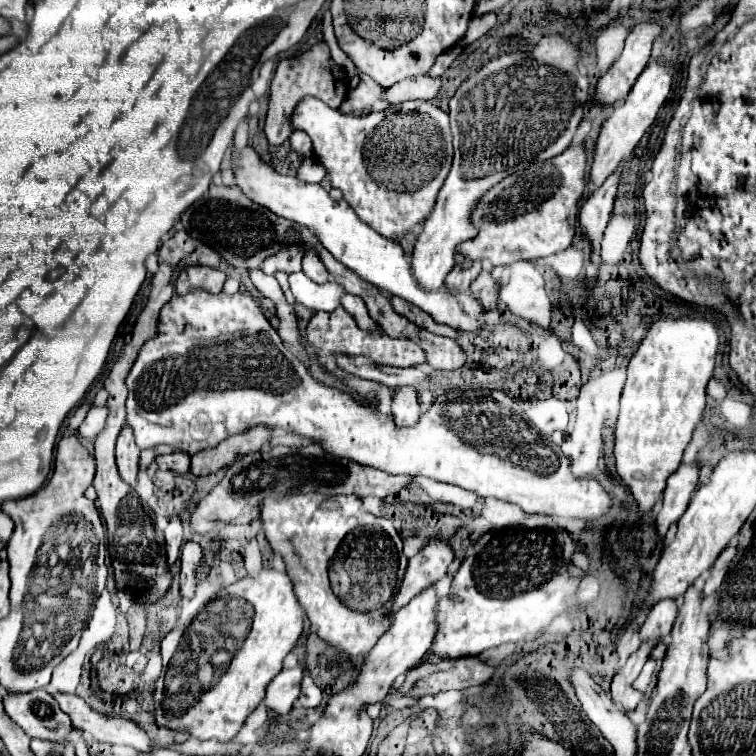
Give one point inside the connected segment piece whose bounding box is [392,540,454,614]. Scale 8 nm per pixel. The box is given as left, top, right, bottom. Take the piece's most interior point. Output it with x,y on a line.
428,566

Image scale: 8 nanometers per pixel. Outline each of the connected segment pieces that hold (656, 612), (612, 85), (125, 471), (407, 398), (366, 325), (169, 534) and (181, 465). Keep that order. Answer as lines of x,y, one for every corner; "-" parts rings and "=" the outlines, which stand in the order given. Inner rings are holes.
660,600
654,604
640,626
640,638
650,640
650,638
664,638
668,640
672,624
676,620
676,602
674,600
=
658,20
638,22
626,38
626,46
618,60
610,66
606,74
598,80
596,100
606,108
612,108
620,98
624,98
634,80
646,68
652,52
654,40
662,34
662,24
=
124,426
116,444
116,464
122,480
130,486
136,486
138,480
138,458
140,458
140,450
134,444
132,430
130,426
=
412,386
396,388
396,396
392,400
392,416
398,426
414,426
420,418
422,410
416,398
416,390
=
344,294
344,296
342,296
342,306
356,318
356,322
358,322
360,328
364,328
364,330
368,330
368,332
374,332
374,330
378,328
378,324
370,318
370,314
368,314
366,304
364,304
362,298
352,296
352,294
=
174,514
168,522
168,528
164,530
166,536
166,554
168,554
168,564
172,566
180,554
180,546
184,540
184,528
182,528
182,518
=
174,452
174,454
168,454
168,456
158,456
156,462
164,464
166,468
170,468
172,472
178,472
178,474
188,474
188,470
190,470
190,456
184,454
184,452

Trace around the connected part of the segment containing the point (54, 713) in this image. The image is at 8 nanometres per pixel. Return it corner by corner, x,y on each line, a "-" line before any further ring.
46,690
28,694
6,694
6,714
30,736
50,740
54,744
68,744
72,734
70,718
60,710
58,702

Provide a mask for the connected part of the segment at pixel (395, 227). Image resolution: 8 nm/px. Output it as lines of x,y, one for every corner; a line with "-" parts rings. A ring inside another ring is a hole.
310,96
310,98
304,98
296,106
296,112
294,112
294,128
300,128
300,130
304,130
310,136
310,140
314,144
314,156
328,170
332,188
342,190
344,200
354,208
354,212
358,214
358,218
362,222
366,222
370,228
374,228
378,234
382,234
384,238
390,238
390,240
404,238
418,222
426,220
426,216
432,212
432,208
436,204
436,196
438,196
438,192
440,192
440,188
442,188
442,184
444,184
444,180
446,180
446,176
450,172
450,166
452,166
452,132
450,132
450,124
448,124
448,114
442,108
438,108
436,104
424,102
424,100
410,100
410,102
402,102
402,104
392,104
392,106
388,106
382,112
370,112
366,116
356,118
356,116
350,116
350,114
342,114
340,110
334,110
328,104
324,104
322,100

